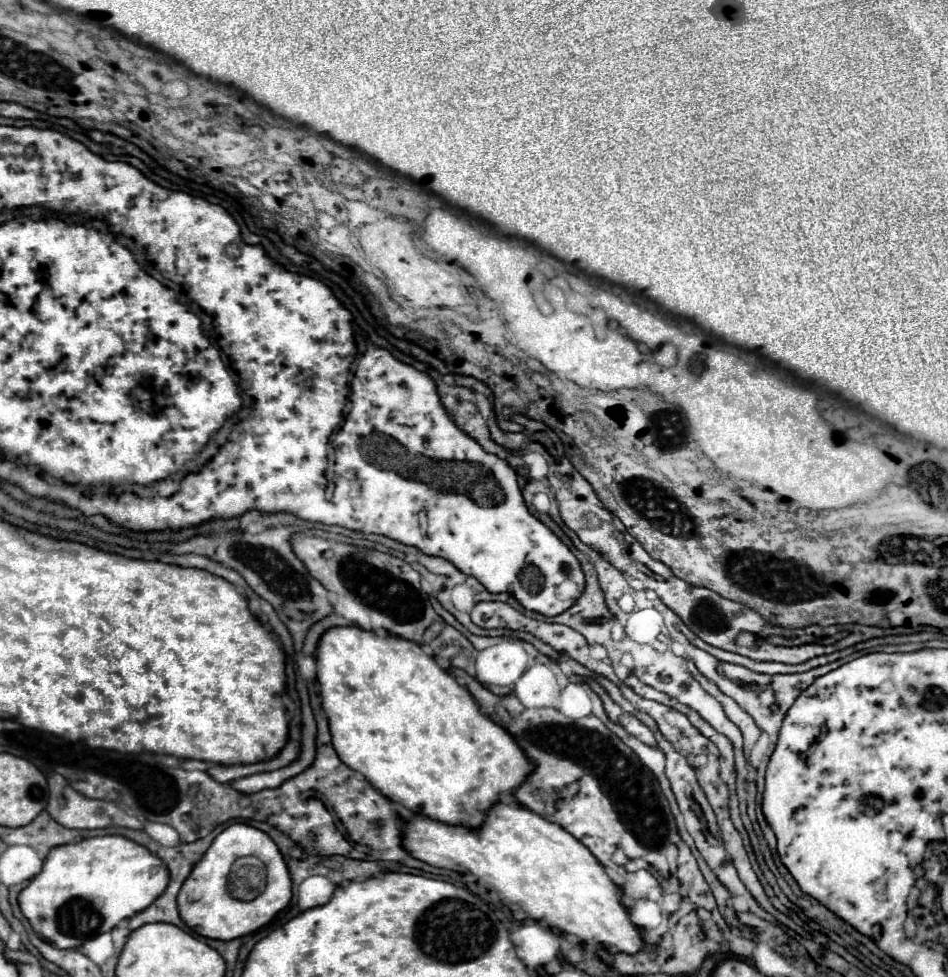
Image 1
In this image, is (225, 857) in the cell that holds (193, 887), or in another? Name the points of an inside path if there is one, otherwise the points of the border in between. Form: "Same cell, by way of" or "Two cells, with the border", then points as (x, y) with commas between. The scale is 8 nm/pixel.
Same cell, by way of (204, 886)

